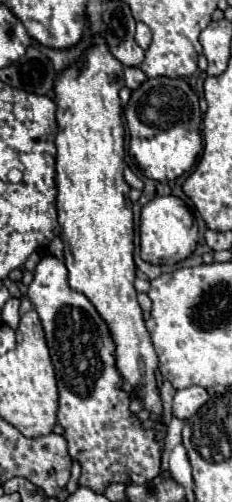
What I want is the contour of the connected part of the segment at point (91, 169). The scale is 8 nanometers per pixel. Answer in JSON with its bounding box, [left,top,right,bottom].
[56,38,166,440]

